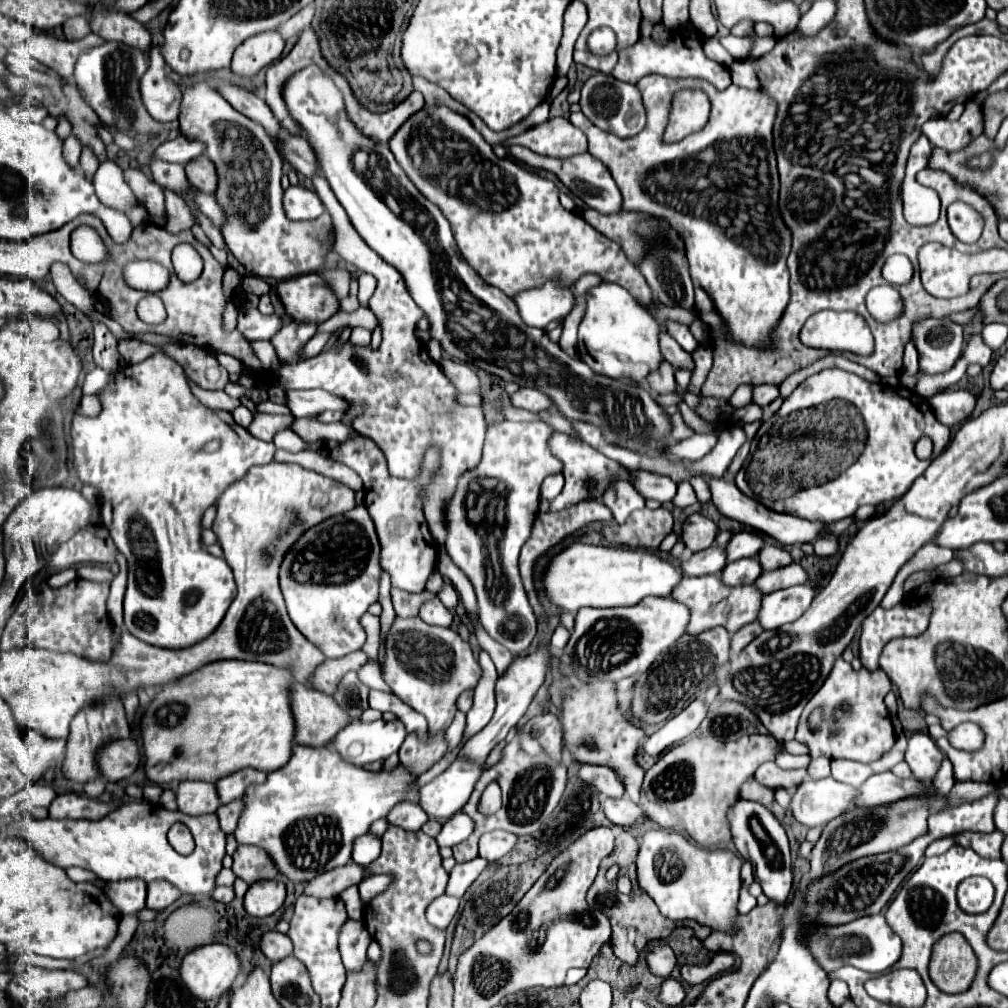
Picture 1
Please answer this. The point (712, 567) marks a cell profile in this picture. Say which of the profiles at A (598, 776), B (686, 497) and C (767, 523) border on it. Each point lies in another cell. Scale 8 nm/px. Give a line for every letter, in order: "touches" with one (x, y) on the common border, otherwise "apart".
A: apart
B: apart
C: apart

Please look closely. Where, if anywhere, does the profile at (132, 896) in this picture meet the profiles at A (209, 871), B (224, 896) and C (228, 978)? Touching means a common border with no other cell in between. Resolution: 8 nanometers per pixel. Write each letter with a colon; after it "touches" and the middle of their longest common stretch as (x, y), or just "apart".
A: touches (128, 879)
B: apart
C: apart

